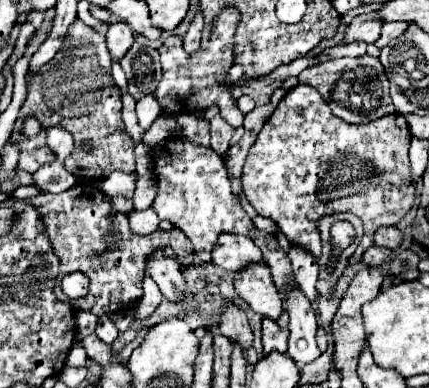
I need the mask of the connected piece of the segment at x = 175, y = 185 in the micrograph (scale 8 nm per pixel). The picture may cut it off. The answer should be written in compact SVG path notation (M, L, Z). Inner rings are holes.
M181 137L165 139L153 151L153 173L157 177L159 191L151 207L157 211L159 219L171 221L189 237L199 261L211 261L211 251L219 233L249 235L257 231L249 215L243 211L239 197L231 189L223 157L219 157L211 147L203 147Z

